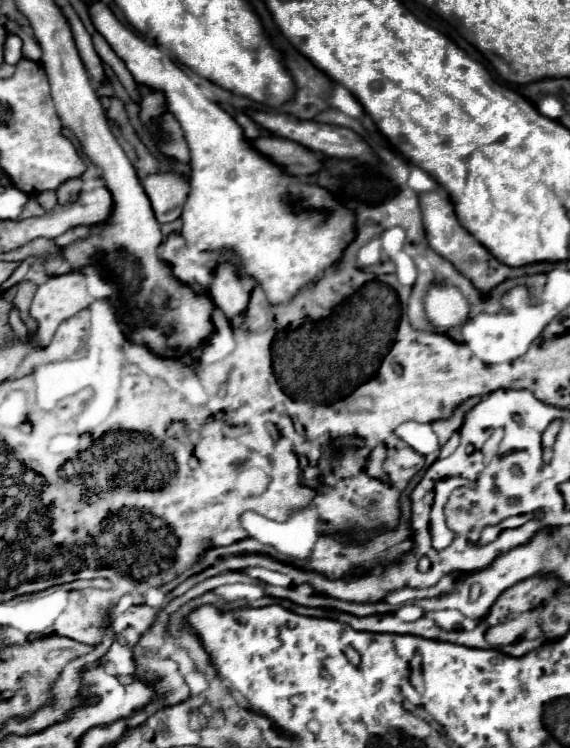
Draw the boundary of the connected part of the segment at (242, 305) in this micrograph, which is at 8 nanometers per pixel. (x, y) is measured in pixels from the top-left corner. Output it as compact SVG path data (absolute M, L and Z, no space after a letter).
M224 263L216 269L210 295L228 321L242 317L248 309L248 293L244 291L240 277L230 263Z

